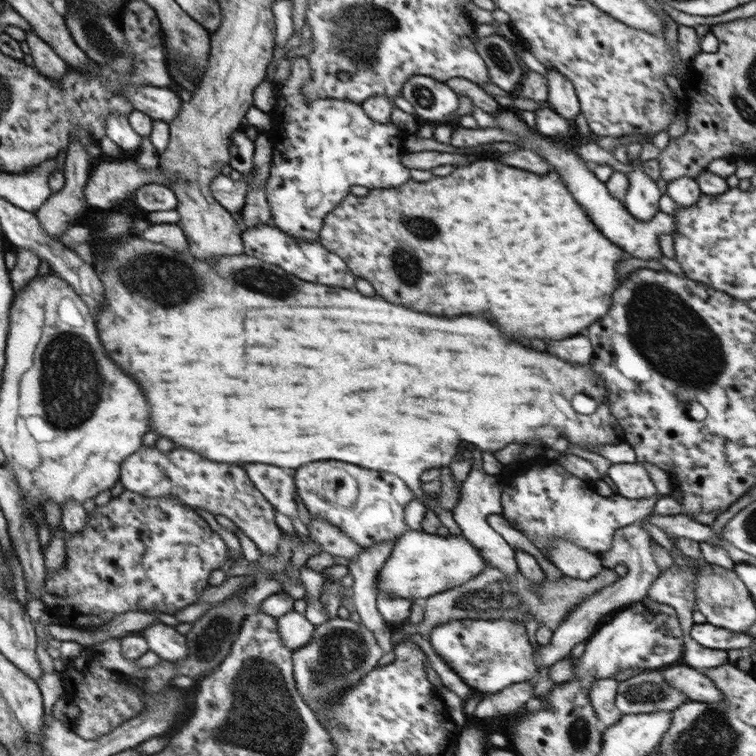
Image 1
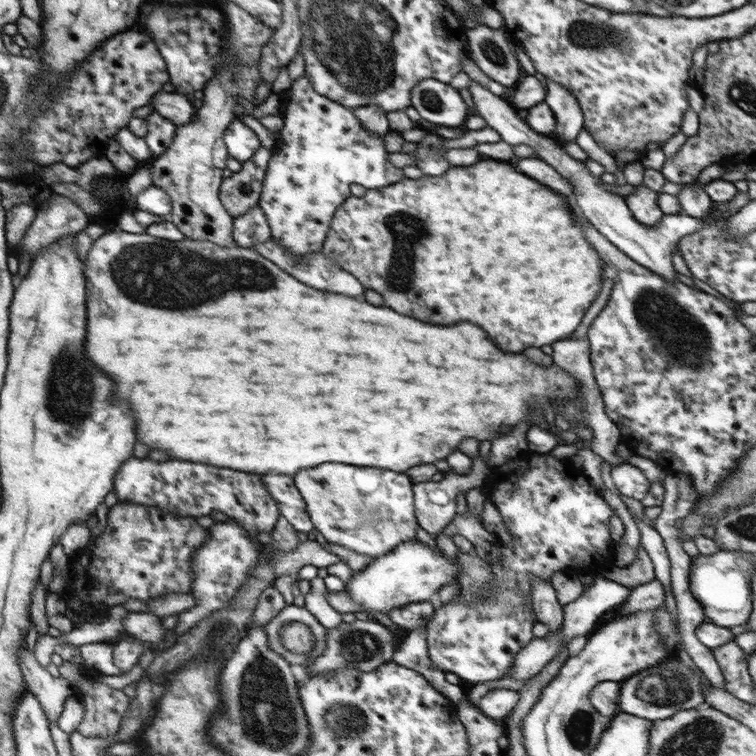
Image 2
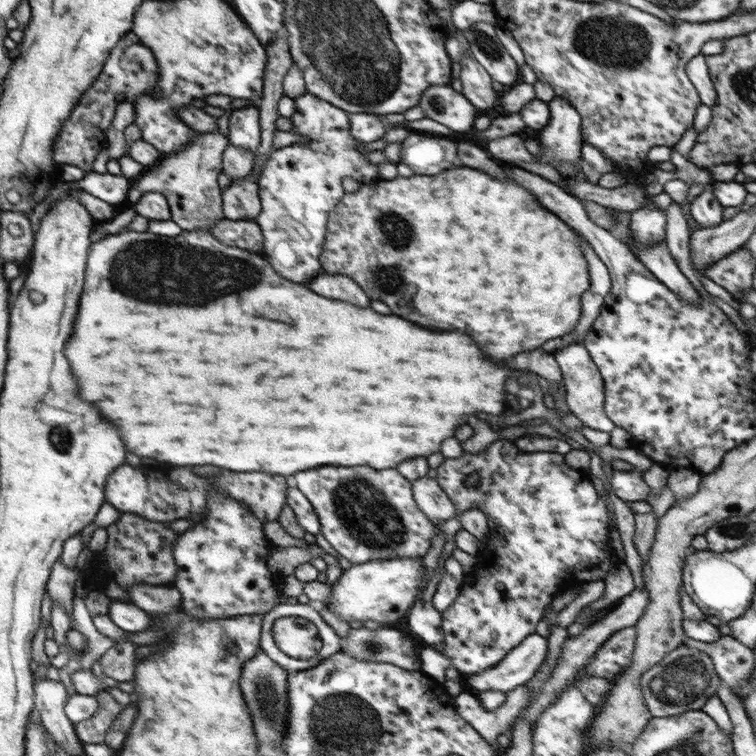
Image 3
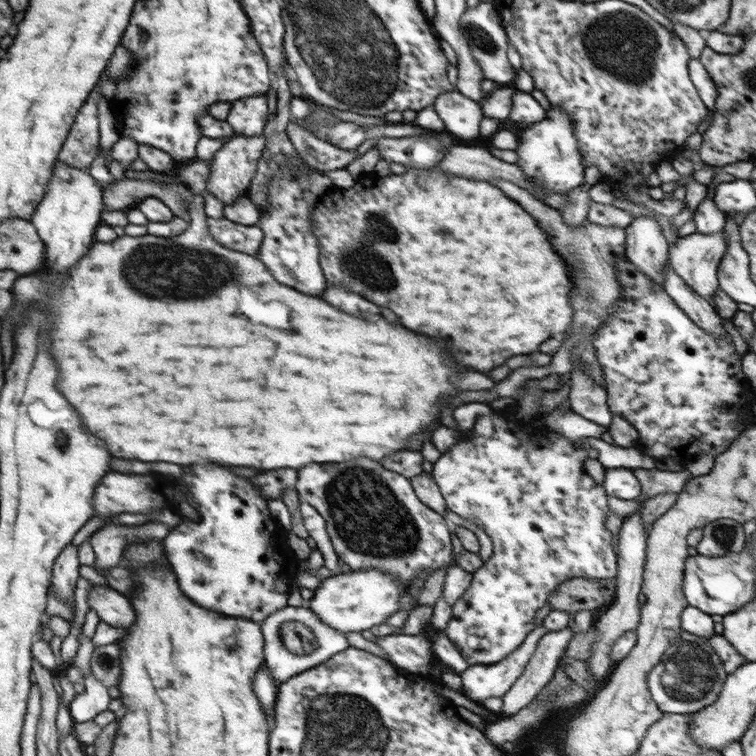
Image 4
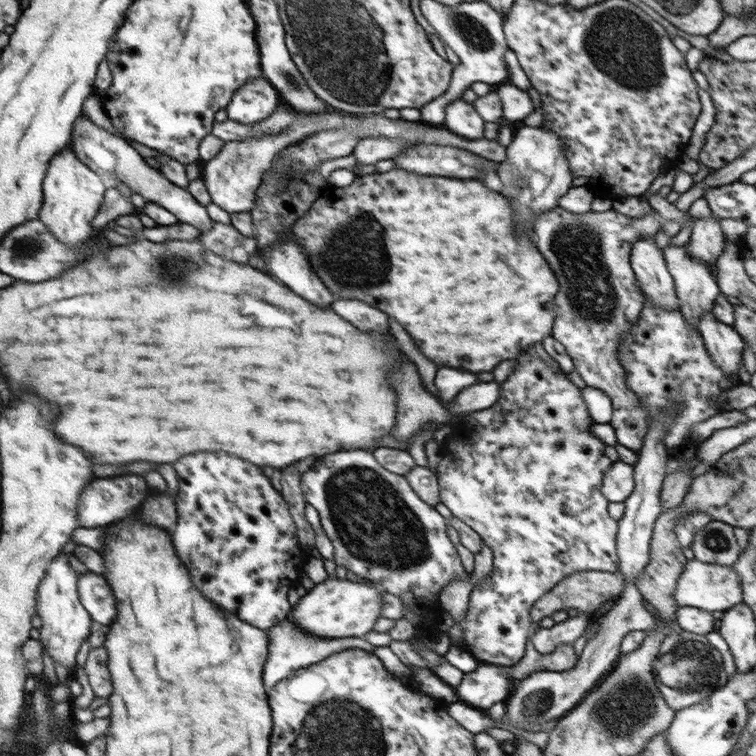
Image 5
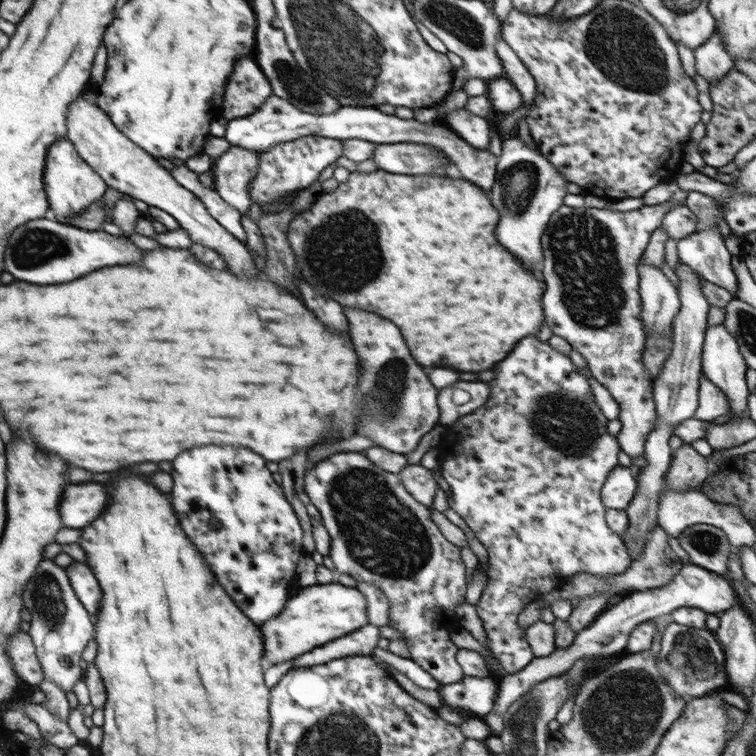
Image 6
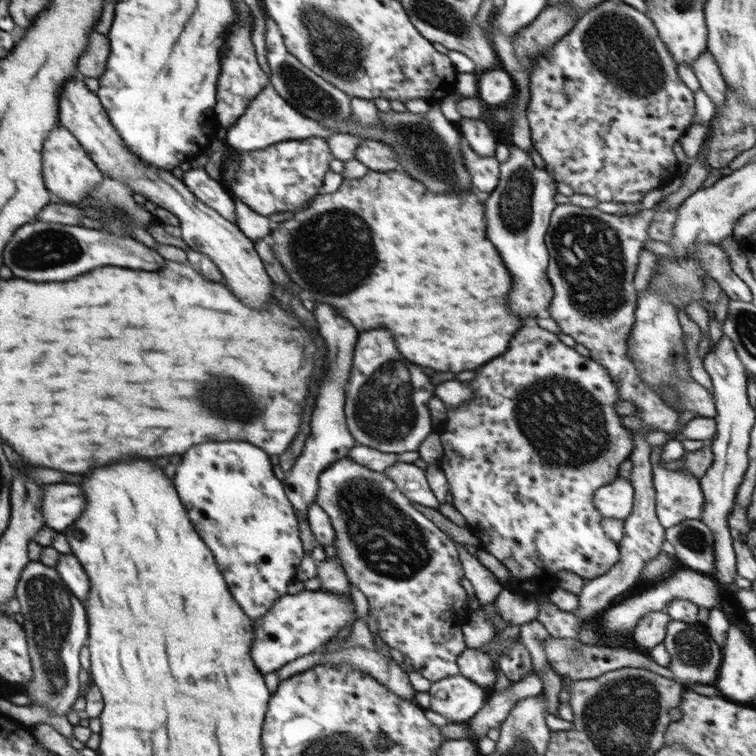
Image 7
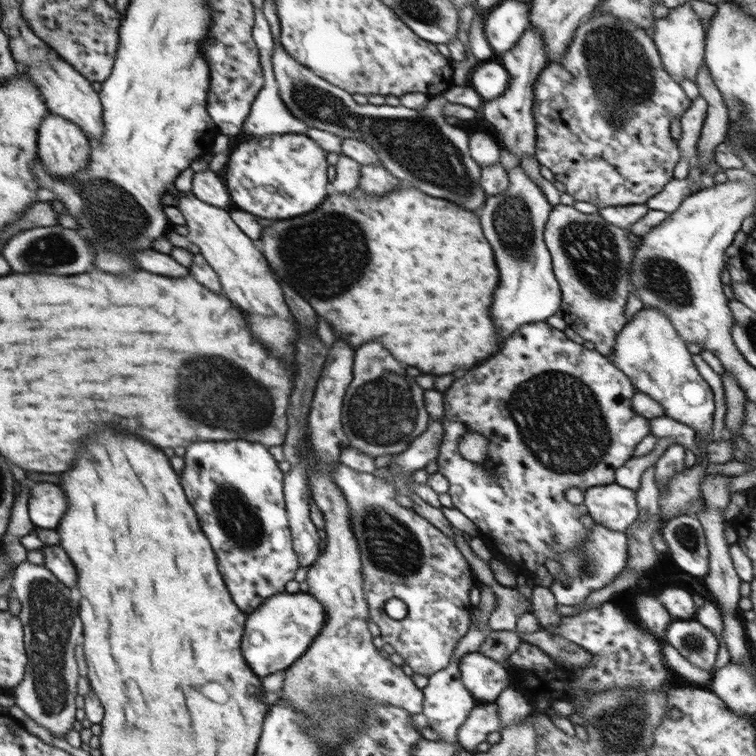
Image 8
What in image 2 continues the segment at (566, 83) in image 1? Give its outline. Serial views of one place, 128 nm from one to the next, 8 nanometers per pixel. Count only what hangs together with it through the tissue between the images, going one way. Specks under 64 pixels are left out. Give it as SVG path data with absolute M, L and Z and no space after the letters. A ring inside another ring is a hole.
M548 79L547 92L544 99L554 112L556 126L552 133L558 142L575 142L576 136L583 128L583 112L576 97L562 84Z

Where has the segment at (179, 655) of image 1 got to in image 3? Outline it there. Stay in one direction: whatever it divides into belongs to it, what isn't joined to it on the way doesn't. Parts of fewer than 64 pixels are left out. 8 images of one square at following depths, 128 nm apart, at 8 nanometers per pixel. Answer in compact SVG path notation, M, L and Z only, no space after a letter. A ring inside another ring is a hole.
M112 600L108 615L118 628L126 632L142 632L152 626L152 615L133 602Z

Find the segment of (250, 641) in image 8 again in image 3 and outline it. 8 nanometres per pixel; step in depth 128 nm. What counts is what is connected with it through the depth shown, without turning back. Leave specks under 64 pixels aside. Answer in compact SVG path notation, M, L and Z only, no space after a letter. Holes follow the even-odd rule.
M396 558L382 561L371 561L353 565L346 569L334 584L330 585L331 594L328 602L321 603L346 622L374 620L382 625L400 625L406 612L424 590L422 559Z

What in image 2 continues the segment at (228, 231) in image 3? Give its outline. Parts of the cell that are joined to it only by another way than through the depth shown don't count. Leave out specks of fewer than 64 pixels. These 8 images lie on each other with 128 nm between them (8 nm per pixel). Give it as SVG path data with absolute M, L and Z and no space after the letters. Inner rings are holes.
M257 204L242 216L233 217L233 239L238 247L254 248L255 244L262 244L271 238L271 230L264 211Z

